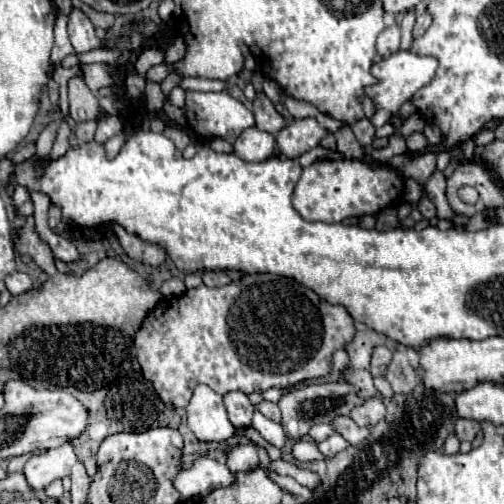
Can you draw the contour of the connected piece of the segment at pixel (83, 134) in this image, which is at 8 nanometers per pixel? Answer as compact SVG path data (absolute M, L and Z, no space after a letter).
M95 121L79 123L79 125L77 125L77 139L79 139L79 143L83 143L83 141L91 141L93 135L95 135L95 127L97 127Z

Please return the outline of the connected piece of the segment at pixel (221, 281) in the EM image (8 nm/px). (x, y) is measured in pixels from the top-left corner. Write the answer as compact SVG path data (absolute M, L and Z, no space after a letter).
M205 271L201 277L203 277L203 283L207 287L221 287L221 285L227 285L231 281L225 271Z

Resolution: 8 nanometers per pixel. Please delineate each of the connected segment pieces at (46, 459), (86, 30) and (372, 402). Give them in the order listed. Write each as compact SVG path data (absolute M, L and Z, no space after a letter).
M71 445L47 449L41 455L31 455L25 463L25 477L33 491L43 491L51 481L63 479L71 473L71 467L75 463L75 455Z
M73 9L69 15L69 39L71 39L77 55L101 47L101 41L95 35L93 23L79 9Z
M379 397L375 399L367 399L365 405L361 407L355 407L349 415L359 427L371 427L371 425L377 425L383 417L385 417L385 405Z

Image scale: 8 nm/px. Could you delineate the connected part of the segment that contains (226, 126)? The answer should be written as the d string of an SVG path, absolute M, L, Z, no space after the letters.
M185 91L185 115L189 129L199 135L201 139L213 139L221 137L229 143L233 143L243 129L249 129L255 125L253 111L247 109L239 99L233 99L229 93L203 93L203 91Z

